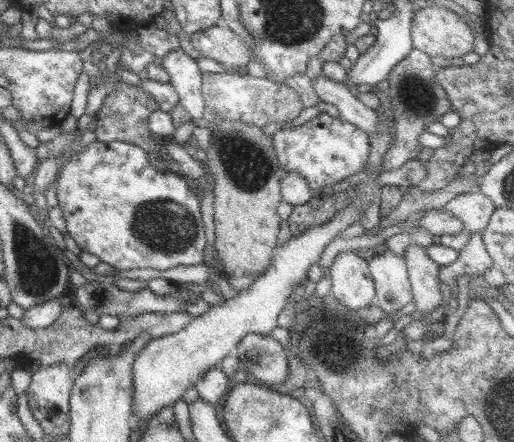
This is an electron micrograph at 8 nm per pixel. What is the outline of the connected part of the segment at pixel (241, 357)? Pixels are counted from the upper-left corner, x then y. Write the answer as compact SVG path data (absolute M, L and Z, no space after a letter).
M246 334L238 340L235 354L243 370L262 387L288 383L288 352L283 343L270 335Z

